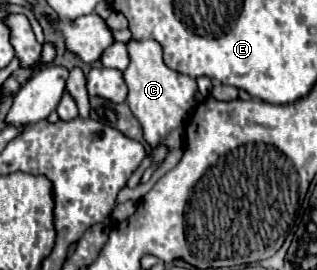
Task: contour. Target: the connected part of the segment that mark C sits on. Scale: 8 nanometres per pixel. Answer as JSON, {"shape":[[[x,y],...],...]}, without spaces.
{"shape":[[[130,39],[126,47],[130,55],[128,67],[122,71],[124,83],[128,87],[126,103],[130,105],[134,117],[140,121],[148,145],[156,147],[168,131],[182,127],[186,125],[186,121],[190,121],[190,113],[196,107],[196,79],[168,69],[162,61],[162,45],[158,45],[158,41],[154,39]]]}

